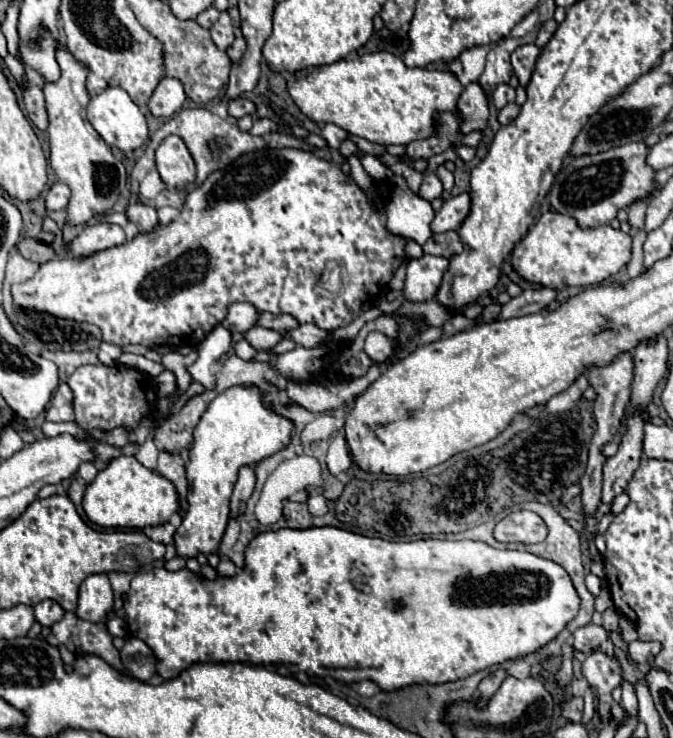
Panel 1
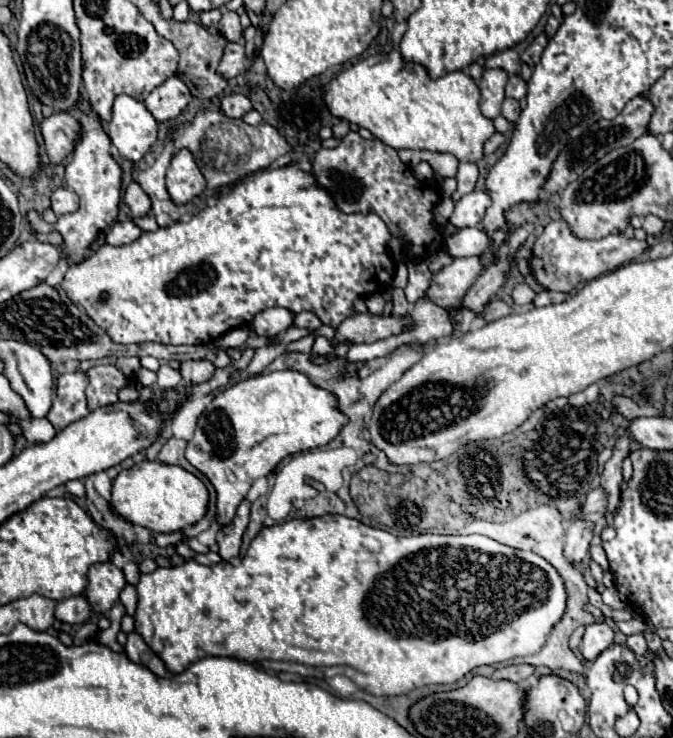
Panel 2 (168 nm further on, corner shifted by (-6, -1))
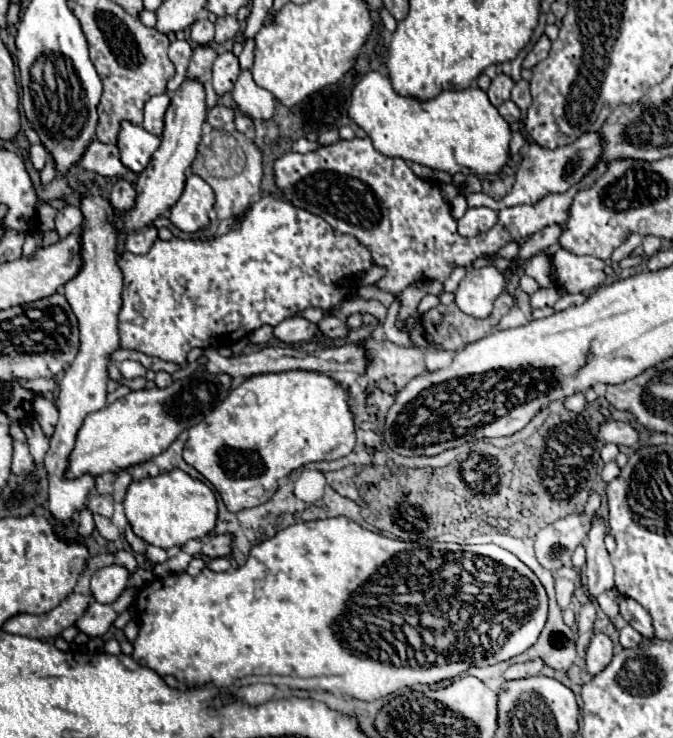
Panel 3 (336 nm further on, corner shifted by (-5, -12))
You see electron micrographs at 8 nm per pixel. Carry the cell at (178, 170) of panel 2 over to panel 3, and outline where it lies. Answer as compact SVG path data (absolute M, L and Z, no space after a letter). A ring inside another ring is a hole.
M190 174L186 178L182 196L170 208L170 222L184 232L196 232L208 226L210 222L208 212L212 210L212 206L214 206L212 188L200 176Z

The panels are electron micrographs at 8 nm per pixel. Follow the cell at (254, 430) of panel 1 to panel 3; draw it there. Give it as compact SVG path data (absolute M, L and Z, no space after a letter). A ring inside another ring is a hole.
M306 370L260 374L244 380L200 424L192 426L188 434L184 460L218 490L230 512L268 502L278 488L280 478L286 478L290 472L302 468L308 462L338 460L350 454L356 442L346 390L340 388L332 378Z

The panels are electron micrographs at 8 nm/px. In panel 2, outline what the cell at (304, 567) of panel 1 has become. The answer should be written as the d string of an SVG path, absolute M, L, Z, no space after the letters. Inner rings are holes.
M325 513L323 517L305 517L305 519L291 519L273 527L263 527L259 535L251 541L247 555L241 559L239 565L231 565L221 561L217 565L205 567L197 561L185 561L179 567L159 567L153 573L141 575L137 583L137 613L135 613L135 631L143 637L143 641L157 653L157 657L165 663L171 673L185 671L191 663L203 657L231 657L247 663L255 663L261 659L273 661L299 661L303 665L351 665L359 669L359 673L367 673L367 677L379 677L379 681L371 681L373 695L401 695L415 687L423 685L447 685L463 679L469 671L479 665L493 665L521 655L533 655L543 645L555 623L565 613L565 585L553 565L549 565L543 557L507 547L497 543L485 535L411 535L411 537L395 537L389 531L369 527L357 519Z

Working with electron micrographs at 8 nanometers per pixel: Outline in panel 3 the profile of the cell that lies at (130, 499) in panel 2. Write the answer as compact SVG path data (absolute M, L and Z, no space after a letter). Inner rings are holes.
M172 470L156 478L142 478L132 482L124 496L124 512L136 536L160 548L184 546L192 538L208 536L216 524L216 498L214 492L200 480L190 478L182 470Z

